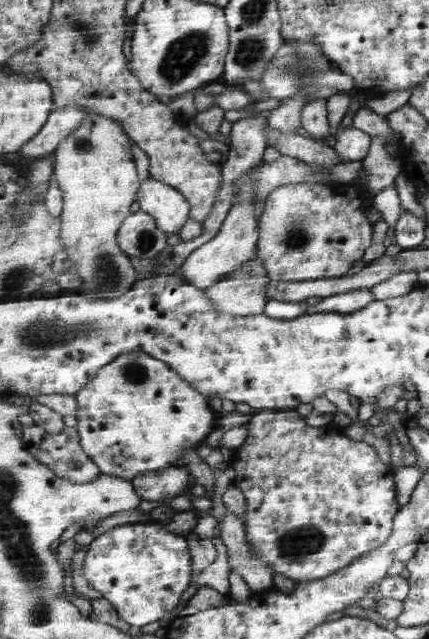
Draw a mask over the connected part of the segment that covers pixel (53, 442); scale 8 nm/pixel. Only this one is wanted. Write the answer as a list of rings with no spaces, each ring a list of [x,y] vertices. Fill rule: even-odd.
[[[33,425],[31,428],[23,430],[22,441],[26,443],[27,450],[31,451],[31,454],[34,454],[35,458],[38,458],[43,464],[50,466],[59,478],[83,484],[93,482],[102,474],[99,466],[85,452],[78,427],[66,426],[59,434],[52,435],[46,428]]]

